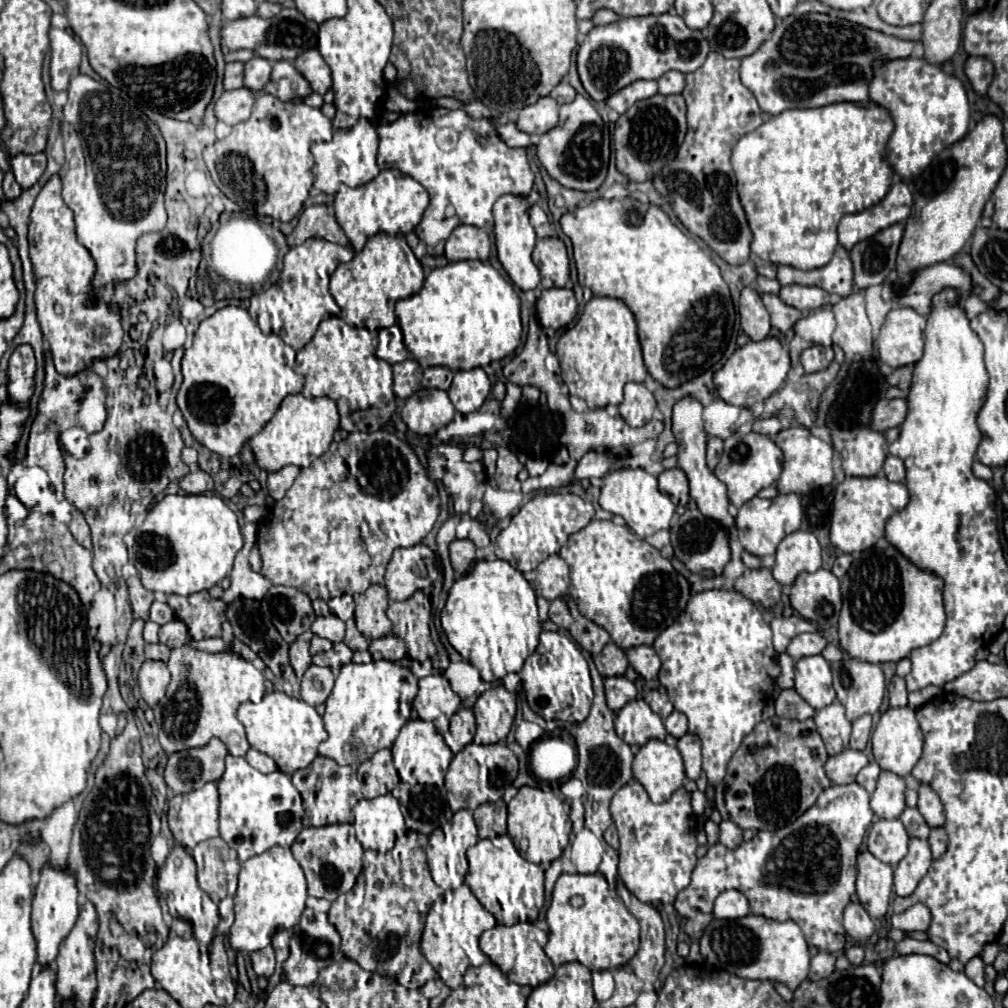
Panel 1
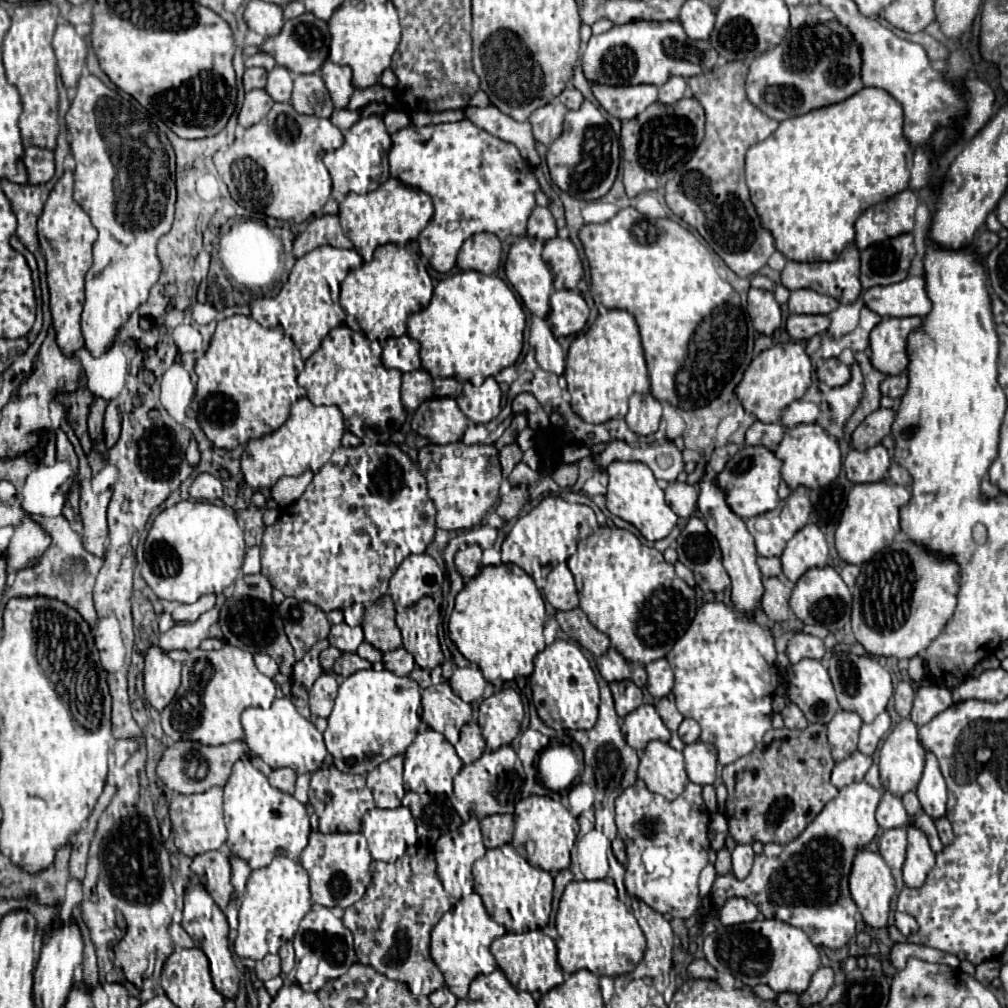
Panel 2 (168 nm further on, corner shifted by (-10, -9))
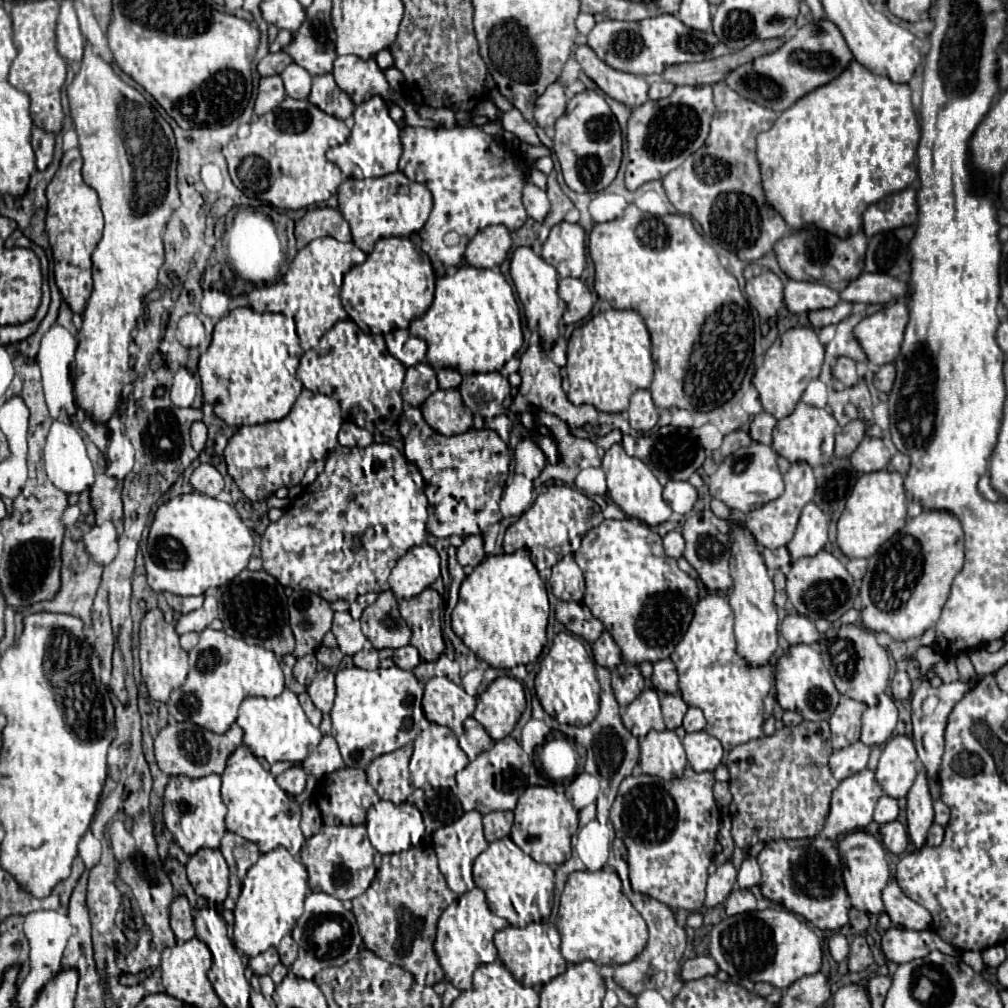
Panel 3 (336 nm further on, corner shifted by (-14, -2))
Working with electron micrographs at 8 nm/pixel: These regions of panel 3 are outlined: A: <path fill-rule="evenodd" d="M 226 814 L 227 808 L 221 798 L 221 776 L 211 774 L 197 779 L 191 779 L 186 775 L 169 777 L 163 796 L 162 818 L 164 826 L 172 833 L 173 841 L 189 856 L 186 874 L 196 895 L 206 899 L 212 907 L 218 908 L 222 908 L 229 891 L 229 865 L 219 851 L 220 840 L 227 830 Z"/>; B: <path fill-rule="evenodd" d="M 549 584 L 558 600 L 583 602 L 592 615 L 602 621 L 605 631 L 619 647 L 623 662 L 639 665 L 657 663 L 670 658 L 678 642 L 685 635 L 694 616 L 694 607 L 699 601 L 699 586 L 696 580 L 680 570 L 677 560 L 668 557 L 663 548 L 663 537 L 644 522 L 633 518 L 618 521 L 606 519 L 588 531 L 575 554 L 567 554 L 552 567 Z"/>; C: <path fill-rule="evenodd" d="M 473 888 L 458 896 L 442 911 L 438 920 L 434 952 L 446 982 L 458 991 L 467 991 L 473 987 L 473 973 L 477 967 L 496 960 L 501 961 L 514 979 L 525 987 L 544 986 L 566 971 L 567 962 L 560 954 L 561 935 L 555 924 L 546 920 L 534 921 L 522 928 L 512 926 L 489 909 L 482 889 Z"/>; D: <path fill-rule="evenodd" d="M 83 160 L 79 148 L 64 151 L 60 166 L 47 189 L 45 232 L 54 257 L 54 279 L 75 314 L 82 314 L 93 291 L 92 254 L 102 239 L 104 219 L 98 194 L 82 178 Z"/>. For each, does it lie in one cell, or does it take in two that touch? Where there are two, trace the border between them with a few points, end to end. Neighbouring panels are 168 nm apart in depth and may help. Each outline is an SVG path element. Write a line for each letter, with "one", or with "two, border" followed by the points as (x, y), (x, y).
A: two, border (218, 849), (202, 848), (189, 856)
B: two, border (575, 554), (574, 560), (584, 580), (583, 601)
C: two, border (508, 923), (498, 930), (492, 938), (498, 959)
D: one

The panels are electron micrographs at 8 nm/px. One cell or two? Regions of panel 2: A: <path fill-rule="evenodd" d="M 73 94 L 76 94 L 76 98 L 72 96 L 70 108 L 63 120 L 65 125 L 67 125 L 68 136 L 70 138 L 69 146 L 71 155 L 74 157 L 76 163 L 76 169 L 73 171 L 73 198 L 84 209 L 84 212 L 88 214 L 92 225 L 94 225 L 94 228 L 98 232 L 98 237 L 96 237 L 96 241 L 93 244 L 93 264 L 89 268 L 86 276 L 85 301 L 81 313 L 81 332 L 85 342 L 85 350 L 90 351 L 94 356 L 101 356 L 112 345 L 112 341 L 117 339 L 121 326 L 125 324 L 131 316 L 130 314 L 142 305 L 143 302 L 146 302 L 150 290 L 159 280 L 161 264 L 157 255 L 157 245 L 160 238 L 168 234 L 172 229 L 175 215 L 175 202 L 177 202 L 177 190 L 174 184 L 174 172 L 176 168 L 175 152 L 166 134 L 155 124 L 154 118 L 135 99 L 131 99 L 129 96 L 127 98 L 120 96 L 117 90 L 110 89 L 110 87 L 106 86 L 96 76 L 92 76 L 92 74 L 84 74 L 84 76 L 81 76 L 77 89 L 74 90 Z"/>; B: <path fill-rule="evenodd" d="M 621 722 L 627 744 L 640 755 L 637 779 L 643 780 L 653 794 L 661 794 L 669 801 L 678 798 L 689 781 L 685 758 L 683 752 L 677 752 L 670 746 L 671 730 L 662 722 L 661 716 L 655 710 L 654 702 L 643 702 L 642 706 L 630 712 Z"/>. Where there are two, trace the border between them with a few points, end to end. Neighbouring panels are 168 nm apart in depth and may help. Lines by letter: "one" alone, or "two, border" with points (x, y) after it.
A: one
B: two, border (668, 743), (653, 739), (639, 754)

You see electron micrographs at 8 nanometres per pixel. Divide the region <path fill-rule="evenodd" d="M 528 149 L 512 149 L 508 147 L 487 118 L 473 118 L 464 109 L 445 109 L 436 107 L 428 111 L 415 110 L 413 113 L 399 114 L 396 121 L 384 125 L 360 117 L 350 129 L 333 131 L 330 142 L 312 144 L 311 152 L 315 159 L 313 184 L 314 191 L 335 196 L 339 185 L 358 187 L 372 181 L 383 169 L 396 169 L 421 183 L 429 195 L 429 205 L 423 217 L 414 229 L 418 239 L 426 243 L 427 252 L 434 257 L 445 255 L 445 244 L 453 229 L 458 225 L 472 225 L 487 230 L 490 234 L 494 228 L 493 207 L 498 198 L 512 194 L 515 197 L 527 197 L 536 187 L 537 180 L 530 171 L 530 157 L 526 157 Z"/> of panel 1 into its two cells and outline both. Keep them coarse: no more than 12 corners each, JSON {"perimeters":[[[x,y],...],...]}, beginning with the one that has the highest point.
{"perimeters":[[[442,107],[376,124],[378,167],[428,191],[413,232],[445,255],[537,180],[489,119]],[[366,117],[312,144],[314,191],[335,196],[380,173]]]}

